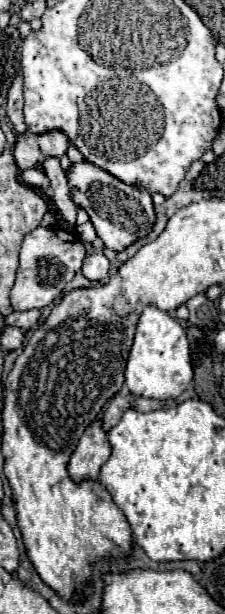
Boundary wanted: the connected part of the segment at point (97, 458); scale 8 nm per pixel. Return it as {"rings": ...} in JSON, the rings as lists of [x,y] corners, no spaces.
{"rings":[[[96,419],[94,423],[90,423],[86,427],[76,451],[70,457],[70,463],[68,463],[70,477],[74,481],[98,479],[98,471],[108,461],[110,451],[112,451],[112,447],[108,443],[102,421]]]}

